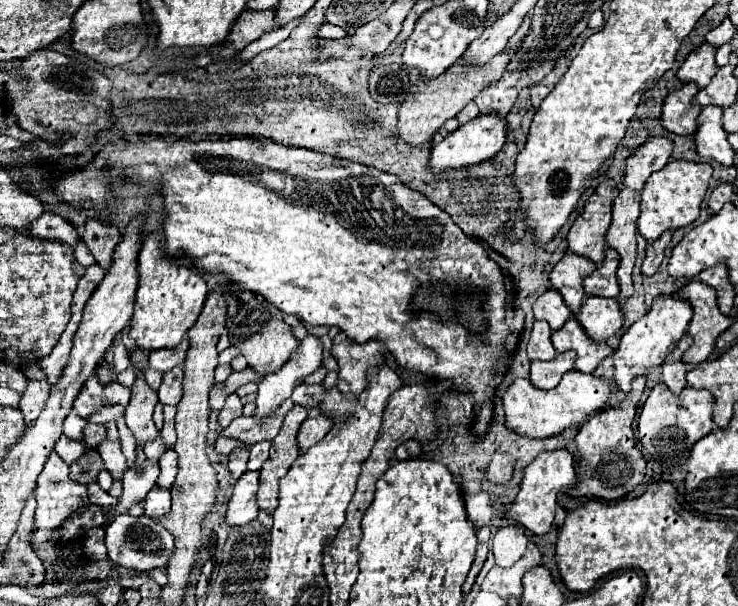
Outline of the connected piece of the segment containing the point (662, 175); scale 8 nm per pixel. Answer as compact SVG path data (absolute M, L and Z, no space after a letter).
M674 160L666 164L662 170L654 172L642 192L638 232L648 242L654 242L666 230L678 230L678 228L692 224L700 216L700 204L708 190L710 178L712 178L710 164L696 164L696 162L686 162L686 160Z

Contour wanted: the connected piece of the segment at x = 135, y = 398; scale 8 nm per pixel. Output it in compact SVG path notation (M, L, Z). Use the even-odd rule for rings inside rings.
M136 370L136 382L132 384L132 398L126 408L126 424L136 436L138 444L146 444L158 436L158 430L152 422L154 406L158 404L158 394L152 390L146 380L144 372Z

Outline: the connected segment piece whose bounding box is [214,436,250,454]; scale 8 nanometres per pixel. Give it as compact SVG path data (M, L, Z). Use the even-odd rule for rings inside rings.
M222 436L218 442L216 442L216 446L214 446L218 452L222 452L222 454L232 454L234 450L238 450L238 448L250 448L246 442L242 442L242 440L234 440L234 438L226 438L226 436Z

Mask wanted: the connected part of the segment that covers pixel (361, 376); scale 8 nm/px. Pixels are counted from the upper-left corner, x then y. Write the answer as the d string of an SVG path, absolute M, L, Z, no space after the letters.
M344 332L334 338L332 356L338 360L338 390L344 394L360 394L366 388L366 368L372 364L380 364L382 352L378 340L368 340L366 344L358 344L350 340Z

